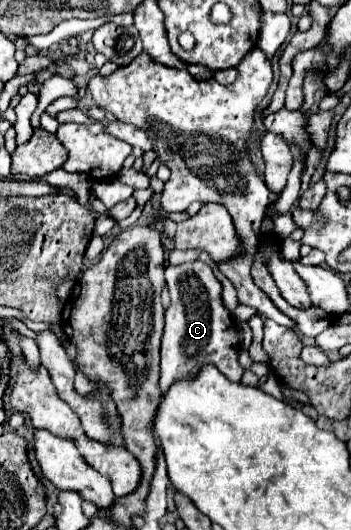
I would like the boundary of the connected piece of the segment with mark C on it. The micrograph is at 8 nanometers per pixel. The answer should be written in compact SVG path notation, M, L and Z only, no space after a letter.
M195 260L179 266L165 266L165 280L171 294L171 306L165 312L165 330L161 342L161 390L173 380L197 372L201 364L215 364L231 382L239 382L243 368L237 362L239 336L231 312L223 304L223 286L209 264Z

